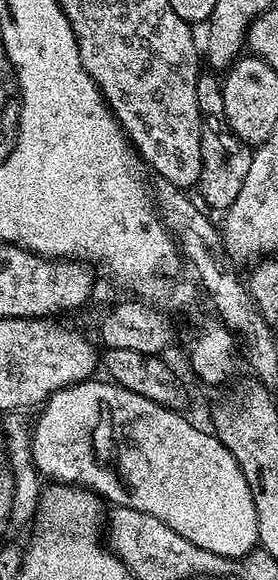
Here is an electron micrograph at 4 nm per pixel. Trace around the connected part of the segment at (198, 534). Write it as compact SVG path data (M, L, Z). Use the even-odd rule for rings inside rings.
M93 377L90 379L84 379L80 383L73 383L70 387L64 387L61 391L56 391L46 400L44 404L39 408L38 414L40 416L36 419L36 427L31 428L32 433L32 463L36 467L37 472L41 476L47 477L49 480L58 483L70 483L73 485L79 485L87 487L90 491L95 491L100 496L101 500L107 501L109 504L117 507L133 507L138 509L138 513L150 513L150 517L158 517L158 521L162 521L162 525L170 525L170 529L174 529L174 533L179 533L181 537L186 537L186 541L194 541L194 545L198 545L198 549L210 549L210 553L218 553L222 557L230 557L231 559L240 559L241 556L248 554L250 550L250 544L248 544L248 535L250 539L250 533L255 532L256 529L256 510L254 509L254 497L250 493L250 489L246 485L246 477L242 477L242 469L238 465L238 461L234 461L234 457L230 453L230 449L226 449L226 445L222 445L222 441L216 438L215 434L211 430L205 429L203 431L200 427L195 427L190 420L187 419L187 414L172 411L168 407L158 405L154 401L150 401L150 397L138 397L138 393L130 393L130 389L120 386L115 381L105 381L103 378Z

